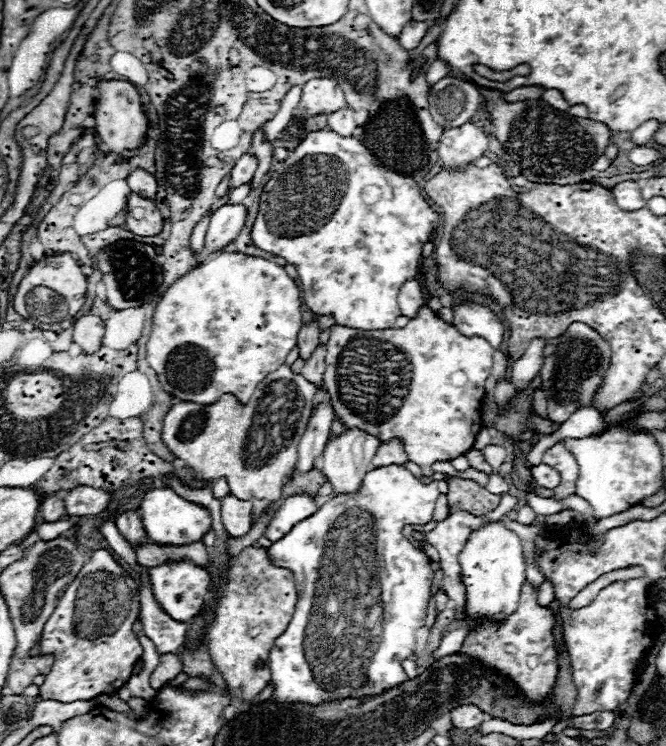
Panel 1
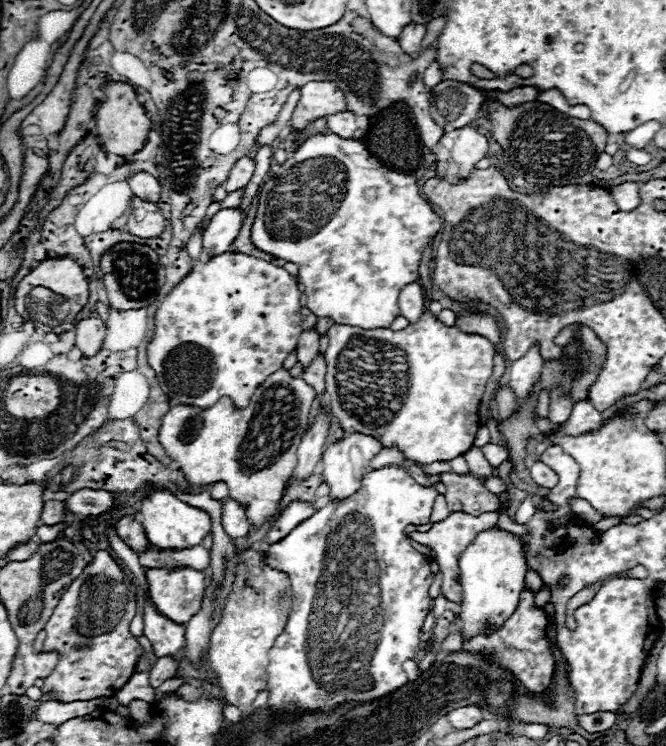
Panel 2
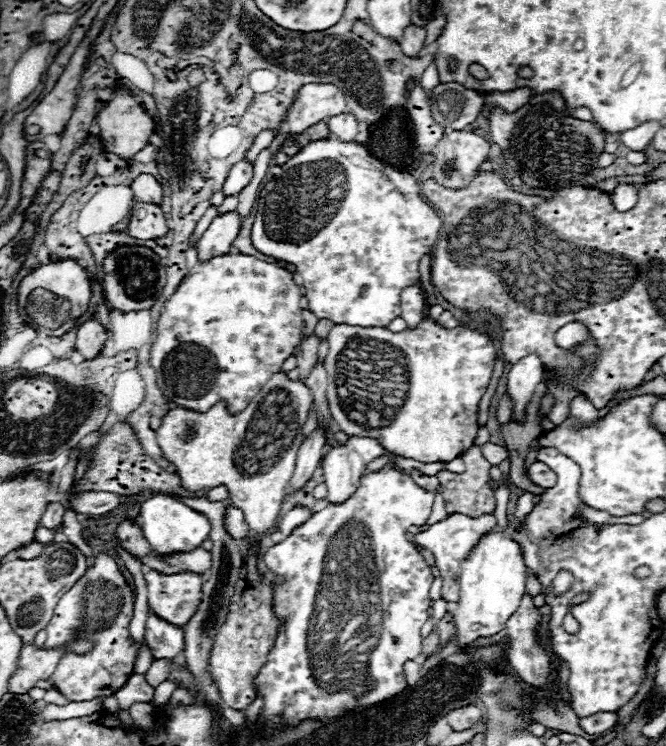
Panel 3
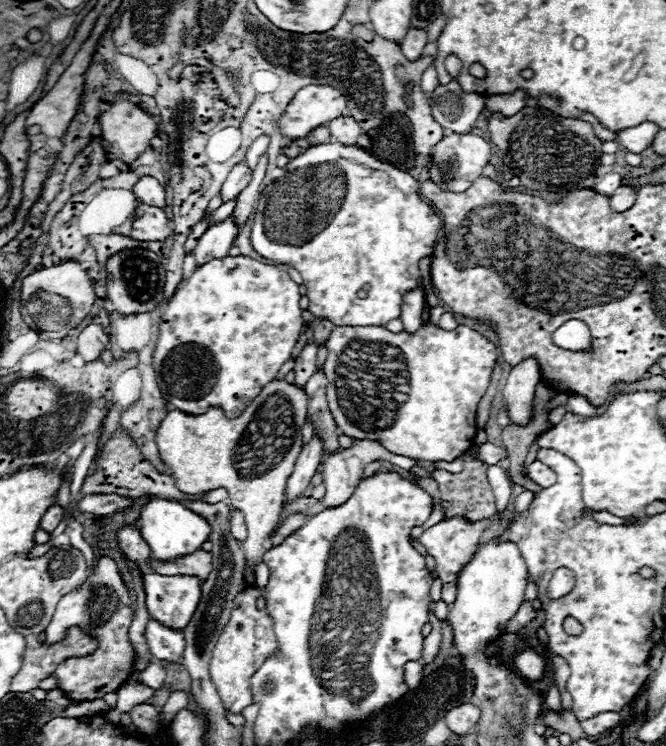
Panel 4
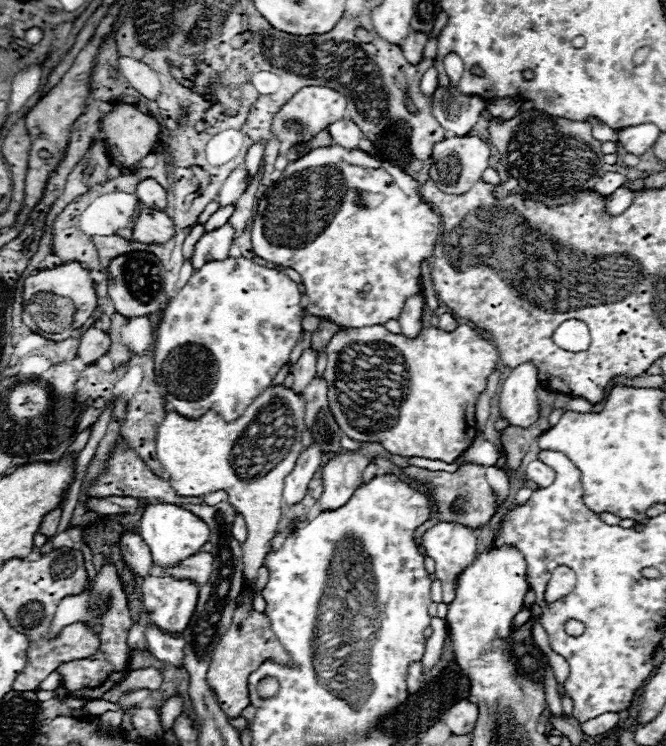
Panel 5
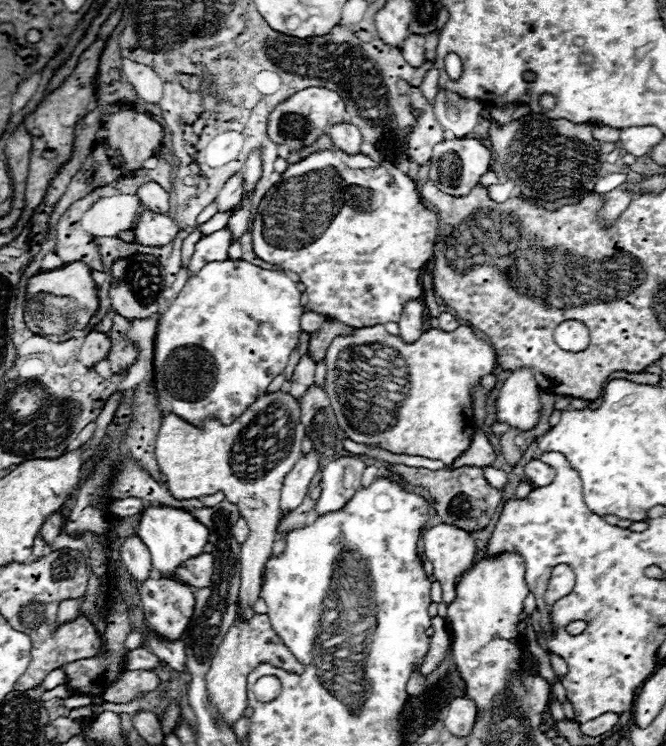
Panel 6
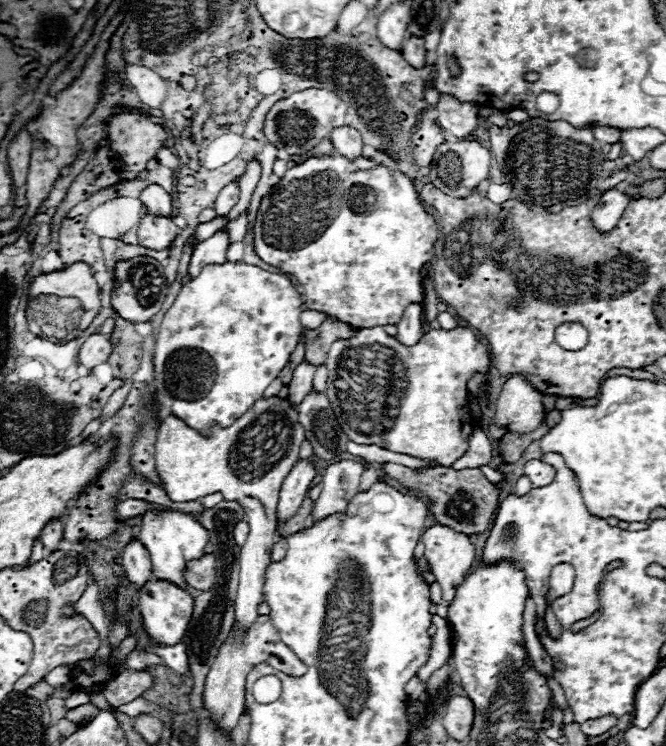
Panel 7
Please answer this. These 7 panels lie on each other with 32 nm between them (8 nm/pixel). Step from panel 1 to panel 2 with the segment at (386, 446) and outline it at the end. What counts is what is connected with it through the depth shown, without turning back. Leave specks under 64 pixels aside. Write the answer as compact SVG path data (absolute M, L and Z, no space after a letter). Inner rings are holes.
M382 446L382 450L372 458L370 468L376 470L376 468L390 466L390 464L402 464L404 460L406 460L406 456L398 448L386 448L386 446Z

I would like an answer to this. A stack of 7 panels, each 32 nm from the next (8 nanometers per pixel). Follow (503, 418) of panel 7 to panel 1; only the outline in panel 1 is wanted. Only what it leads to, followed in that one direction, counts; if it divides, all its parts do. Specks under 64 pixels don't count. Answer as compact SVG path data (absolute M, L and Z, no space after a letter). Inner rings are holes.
M536 338L528 344L528 348L524 350L524 356L514 360L510 366L510 382L516 388L524 388L542 368L544 362L544 346L546 340L544 338Z

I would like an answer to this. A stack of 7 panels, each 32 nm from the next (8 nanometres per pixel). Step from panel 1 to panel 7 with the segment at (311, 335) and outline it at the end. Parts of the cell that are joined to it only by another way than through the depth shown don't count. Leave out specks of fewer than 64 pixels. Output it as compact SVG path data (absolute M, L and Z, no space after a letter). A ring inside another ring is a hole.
M302 360L296 366L294 376L292 376L292 382L290 382L290 392L288 392L288 396L290 396L290 400L294 404L300 404L304 400L304 396L312 390L314 370L316 370L316 366L310 364L310 362L306 362L306 360Z

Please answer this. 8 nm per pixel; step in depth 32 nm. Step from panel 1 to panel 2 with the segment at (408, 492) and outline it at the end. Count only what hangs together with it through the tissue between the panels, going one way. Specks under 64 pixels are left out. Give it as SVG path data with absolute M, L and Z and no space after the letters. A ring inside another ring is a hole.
M386 466L386 468L378 468L368 472L362 478L362 486L358 488L358 492L354 492L352 496L344 498L344 500L330 500L324 508L320 508L318 512L314 512L308 520L300 522L284 540L272 544L266 552L266 562L276 568L282 570L290 576L290 584L292 584L292 592L294 592L294 602L292 602L292 612L288 618L288 624L284 628L284 632L276 638L272 650L268 652L270 656L270 664L266 668L268 672L268 682L266 682L266 690L270 692L268 698L268 706L278 712L300 712L300 710L316 710L316 708L334 708L342 702L350 702L350 700L358 700L358 702L368 702L368 700L376 700L382 698L394 690L398 690L400 686L404 686L408 682L404 670L402 670L402 662L408 658L416 658L418 652L418 632L428 616L428 608L430 608L430 584L434 580L434 574L430 570L430 562L424 554L420 554L414 546L410 546L410 540L404 534L404 528L408 524L428 524L430 522L430 514L434 508L434 500L438 496L436 486L422 486L418 484L410 472L406 472L402 466Z

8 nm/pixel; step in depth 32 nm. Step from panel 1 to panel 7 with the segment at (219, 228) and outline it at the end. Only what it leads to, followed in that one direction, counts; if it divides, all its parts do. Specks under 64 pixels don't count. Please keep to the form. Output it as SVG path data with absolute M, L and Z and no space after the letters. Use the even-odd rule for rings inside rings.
M216 232L212 234L212 238L202 240L200 244L196 244L192 260L190 260L190 276L198 276L200 270L206 264L224 264L226 262L226 252L228 252L228 232Z

